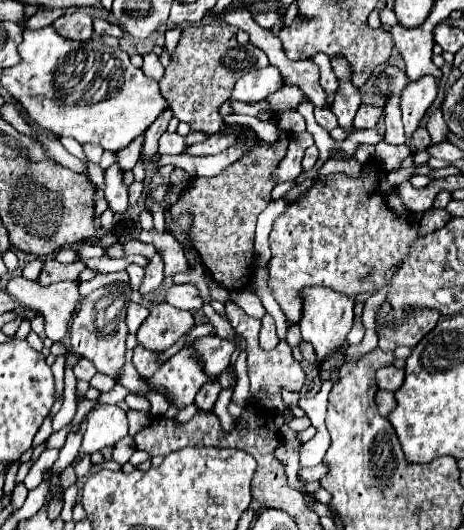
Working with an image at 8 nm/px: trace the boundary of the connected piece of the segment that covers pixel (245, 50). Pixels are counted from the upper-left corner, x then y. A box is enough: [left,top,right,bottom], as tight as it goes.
[159,25,267,135]

